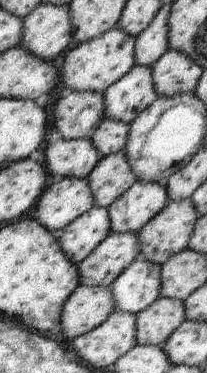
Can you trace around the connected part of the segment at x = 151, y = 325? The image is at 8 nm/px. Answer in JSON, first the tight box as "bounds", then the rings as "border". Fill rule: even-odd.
{"bounds":[136,298,186,346],"border":[[[157,298],[148,308],[136,314],[137,345],[158,346],[186,319],[184,303],[169,298]]]}

